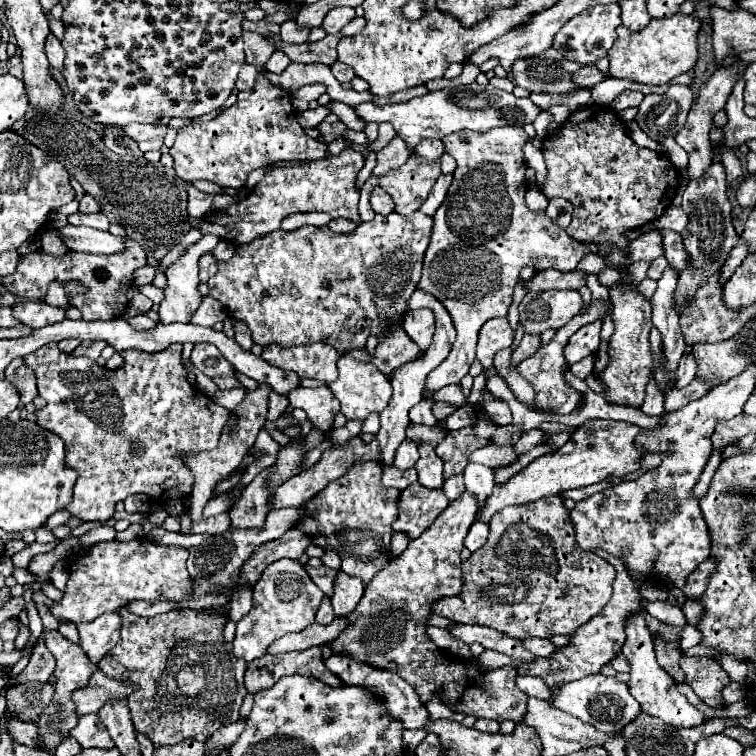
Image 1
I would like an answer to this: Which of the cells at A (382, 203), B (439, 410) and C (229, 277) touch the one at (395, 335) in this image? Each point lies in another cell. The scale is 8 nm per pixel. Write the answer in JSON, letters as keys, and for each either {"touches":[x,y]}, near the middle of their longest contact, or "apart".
{"A":"apart","B":"apart","C":{"touches":[384,328]}}

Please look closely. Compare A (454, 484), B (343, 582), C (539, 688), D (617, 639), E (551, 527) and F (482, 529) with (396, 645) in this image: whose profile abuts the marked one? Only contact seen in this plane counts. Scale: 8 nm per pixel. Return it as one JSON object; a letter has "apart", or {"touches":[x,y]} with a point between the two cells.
{"A":{"touches":[458,495]},"B":{"touches":[358,603]},"C":{"touches":[519,687]},"D":{"touches":[515,669]},"E":{"touches":[450,595]},"F":{"touches":[467,533]}}

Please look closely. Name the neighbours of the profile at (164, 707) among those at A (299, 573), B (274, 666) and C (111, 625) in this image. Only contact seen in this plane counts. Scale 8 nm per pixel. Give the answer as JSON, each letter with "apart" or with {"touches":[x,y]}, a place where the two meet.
{"A":{"touches":[236,655]},"B":{"touches":[242,678]},"C":{"touches":[117,640]}}

